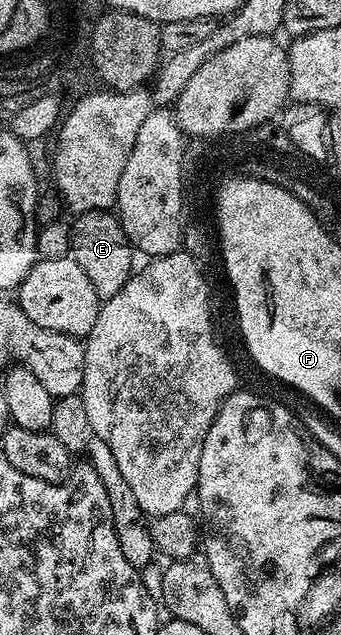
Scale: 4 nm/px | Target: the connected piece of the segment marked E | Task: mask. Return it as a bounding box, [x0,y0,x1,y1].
[70,209,134,302]

